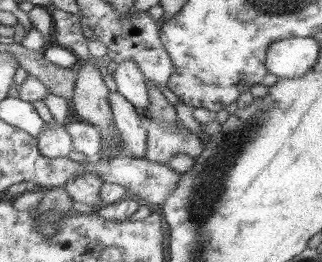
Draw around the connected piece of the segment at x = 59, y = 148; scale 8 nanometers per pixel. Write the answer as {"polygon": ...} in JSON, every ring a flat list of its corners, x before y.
{"polygon":[[55,121,44,124,36,142,38,150,46,158,66,158,73,150,73,140,65,125]]}

